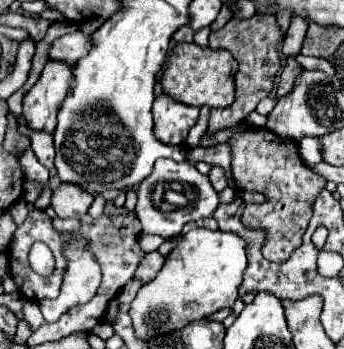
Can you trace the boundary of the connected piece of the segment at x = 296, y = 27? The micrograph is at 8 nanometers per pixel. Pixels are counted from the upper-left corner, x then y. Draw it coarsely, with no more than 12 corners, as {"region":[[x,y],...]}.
{"region":[[290,18],[282,52],[286,57],[300,53],[308,24]]}

